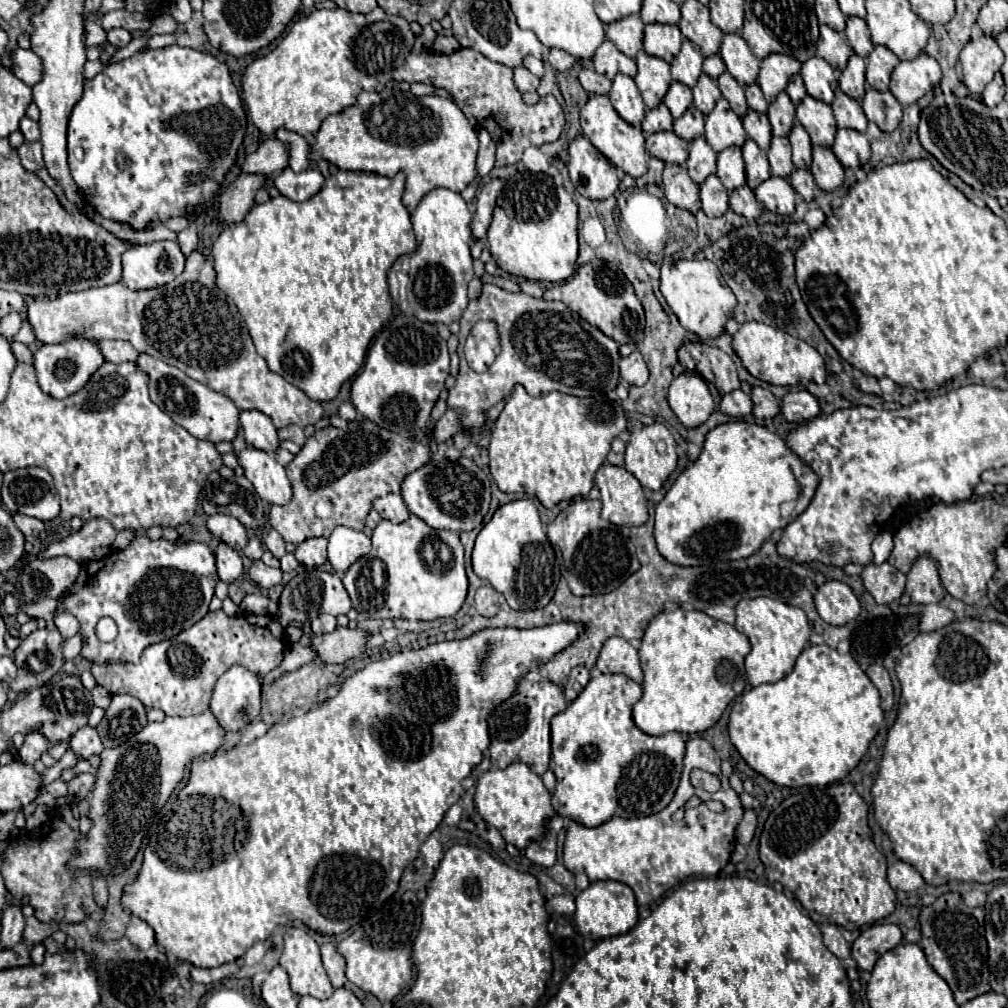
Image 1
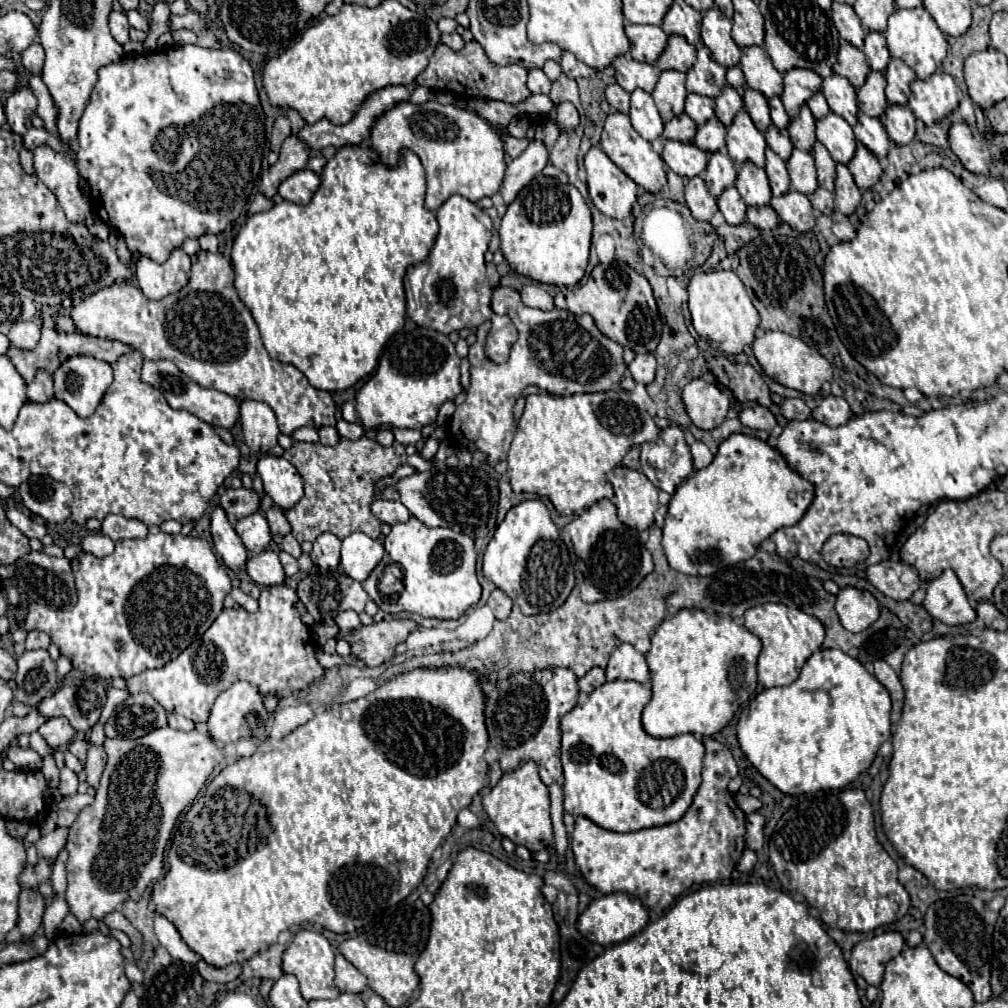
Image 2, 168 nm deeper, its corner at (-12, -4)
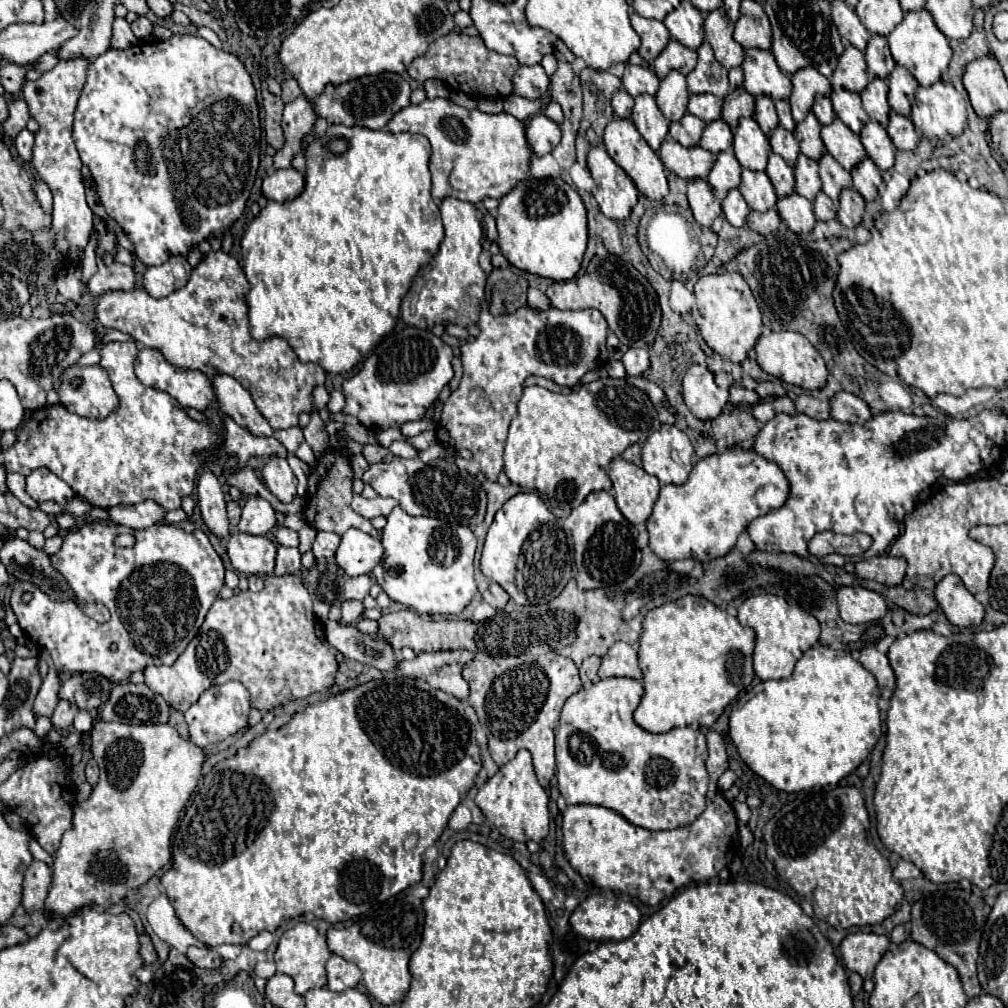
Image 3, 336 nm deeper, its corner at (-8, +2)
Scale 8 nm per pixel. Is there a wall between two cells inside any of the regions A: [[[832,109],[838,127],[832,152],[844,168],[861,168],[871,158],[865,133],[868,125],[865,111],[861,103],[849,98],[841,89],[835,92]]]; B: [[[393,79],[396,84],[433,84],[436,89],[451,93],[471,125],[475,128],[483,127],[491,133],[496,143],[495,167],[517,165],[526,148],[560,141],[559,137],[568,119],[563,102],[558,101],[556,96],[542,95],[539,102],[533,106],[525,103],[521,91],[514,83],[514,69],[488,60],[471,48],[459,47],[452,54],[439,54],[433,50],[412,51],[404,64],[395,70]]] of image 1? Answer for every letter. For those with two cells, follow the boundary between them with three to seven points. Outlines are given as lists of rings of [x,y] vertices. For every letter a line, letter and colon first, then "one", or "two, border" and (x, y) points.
A: two, border (838, 128), (856, 129), (865, 134)
B: one

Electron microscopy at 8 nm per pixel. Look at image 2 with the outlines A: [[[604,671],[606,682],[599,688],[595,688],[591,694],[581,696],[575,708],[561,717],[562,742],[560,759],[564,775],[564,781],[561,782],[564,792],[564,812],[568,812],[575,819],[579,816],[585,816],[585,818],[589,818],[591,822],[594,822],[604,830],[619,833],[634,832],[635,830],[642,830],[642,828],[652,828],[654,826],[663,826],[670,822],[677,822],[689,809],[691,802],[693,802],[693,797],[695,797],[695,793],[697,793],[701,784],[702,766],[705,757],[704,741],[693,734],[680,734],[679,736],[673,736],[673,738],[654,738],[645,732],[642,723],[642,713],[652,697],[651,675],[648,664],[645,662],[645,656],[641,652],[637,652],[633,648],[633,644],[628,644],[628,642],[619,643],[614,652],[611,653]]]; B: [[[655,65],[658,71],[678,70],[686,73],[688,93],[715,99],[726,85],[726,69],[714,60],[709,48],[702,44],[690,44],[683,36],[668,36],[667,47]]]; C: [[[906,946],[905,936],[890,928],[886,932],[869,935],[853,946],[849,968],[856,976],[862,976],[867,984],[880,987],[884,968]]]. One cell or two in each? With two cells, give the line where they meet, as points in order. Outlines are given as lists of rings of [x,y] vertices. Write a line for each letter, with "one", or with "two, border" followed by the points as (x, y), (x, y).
A: two, border (606, 681), (633, 679), (641, 683), (650, 684)
B: two, border (697, 46), (695, 49), (695, 61), (685, 72)
C: one

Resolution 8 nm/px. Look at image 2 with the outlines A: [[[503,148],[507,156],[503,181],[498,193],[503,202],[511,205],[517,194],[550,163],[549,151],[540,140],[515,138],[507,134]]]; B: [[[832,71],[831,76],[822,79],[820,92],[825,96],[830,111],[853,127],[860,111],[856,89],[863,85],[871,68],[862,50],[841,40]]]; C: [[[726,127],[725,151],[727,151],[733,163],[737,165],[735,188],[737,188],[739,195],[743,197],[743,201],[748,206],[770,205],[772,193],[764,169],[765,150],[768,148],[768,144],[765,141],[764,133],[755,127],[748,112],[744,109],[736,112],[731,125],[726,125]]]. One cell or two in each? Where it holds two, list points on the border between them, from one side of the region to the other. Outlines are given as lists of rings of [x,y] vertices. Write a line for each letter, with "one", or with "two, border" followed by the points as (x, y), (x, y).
A: two, border (530, 140), (519, 155), (512, 159), (507, 158)
B: two, border (833, 73), (842, 75), (855, 89)
C: two, border (737, 166), (744, 160), (749, 160), (763, 167)

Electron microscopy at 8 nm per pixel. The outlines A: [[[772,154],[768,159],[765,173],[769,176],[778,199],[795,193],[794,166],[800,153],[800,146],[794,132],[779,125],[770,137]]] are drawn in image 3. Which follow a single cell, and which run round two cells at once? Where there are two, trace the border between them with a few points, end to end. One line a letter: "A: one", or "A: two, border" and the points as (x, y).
A: two, border (772, 153), (778, 153), (793, 167)

